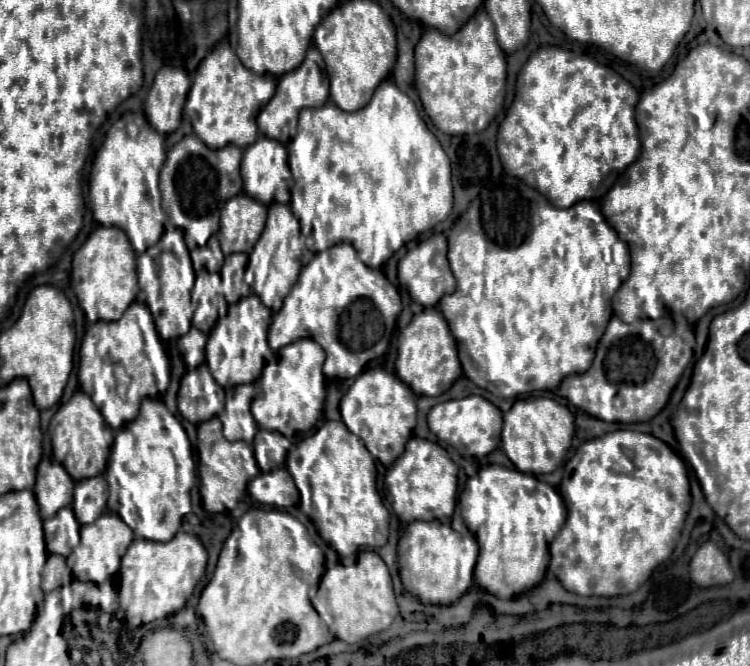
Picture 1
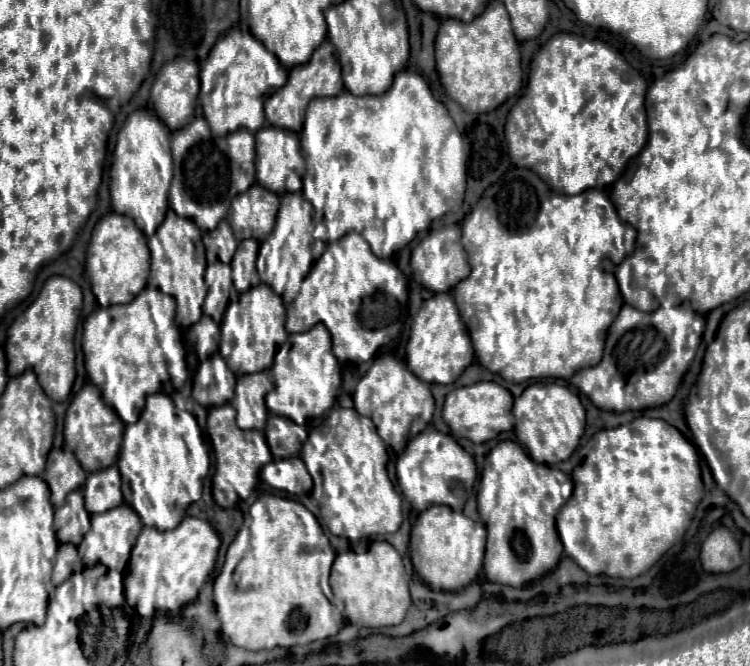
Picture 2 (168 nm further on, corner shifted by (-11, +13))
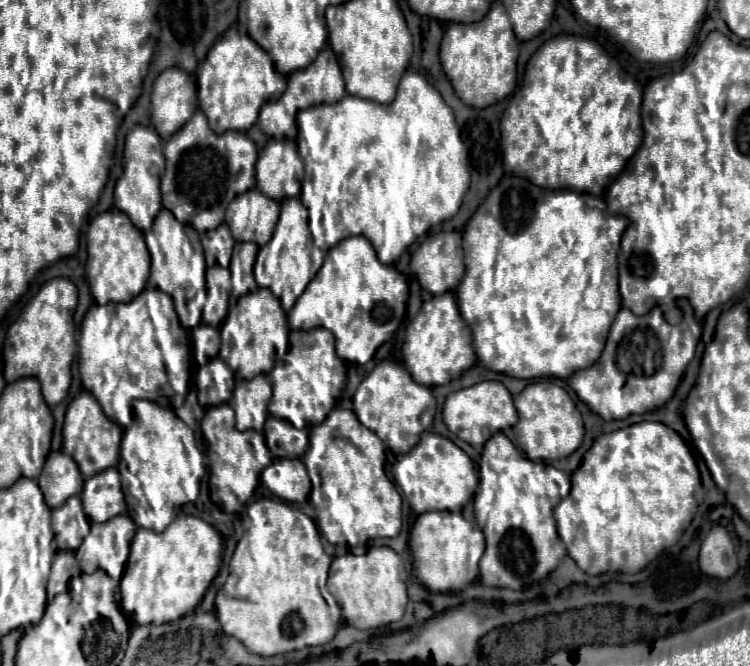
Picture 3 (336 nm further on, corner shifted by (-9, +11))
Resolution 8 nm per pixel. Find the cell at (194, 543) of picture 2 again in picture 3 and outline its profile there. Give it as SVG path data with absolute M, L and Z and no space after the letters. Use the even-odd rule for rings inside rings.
M195 516L173 520L163 532L137 528L125 574L119 584L123 612L131 612L135 624L175 622L195 610L221 568L221 534Z

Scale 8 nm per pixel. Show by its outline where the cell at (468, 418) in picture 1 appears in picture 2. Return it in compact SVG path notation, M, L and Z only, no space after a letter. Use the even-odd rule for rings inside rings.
M477 382L473 386L457 388L447 394L443 404L443 420L451 426L457 438L469 438L471 442L481 444L513 428L515 422L511 416L511 406L513 406L513 396L509 390L505 390L495 382Z

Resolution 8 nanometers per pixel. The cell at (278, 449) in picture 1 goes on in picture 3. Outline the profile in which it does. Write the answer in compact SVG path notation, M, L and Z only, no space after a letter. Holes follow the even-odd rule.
M269 416L265 424L265 440L267 448L277 458L297 458L305 454L309 446L307 430L297 430L291 422Z

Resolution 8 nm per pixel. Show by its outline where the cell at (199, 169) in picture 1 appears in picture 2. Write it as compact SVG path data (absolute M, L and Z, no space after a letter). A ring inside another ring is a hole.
M195 118L189 126L175 130L171 138L173 154L173 182L169 190L171 208L193 220L201 232L213 232L227 216L231 200L255 182L253 166L253 134L237 130L229 136L217 138L211 134L205 118Z

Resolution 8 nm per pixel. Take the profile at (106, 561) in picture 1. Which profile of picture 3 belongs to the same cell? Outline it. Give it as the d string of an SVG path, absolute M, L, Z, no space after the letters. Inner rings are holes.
M117 516L103 524L91 526L89 536L83 542L81 570L91 574L95 570L105 570L111 578L119 580L129 556L129 546L135 536L135 524L127 516Z

